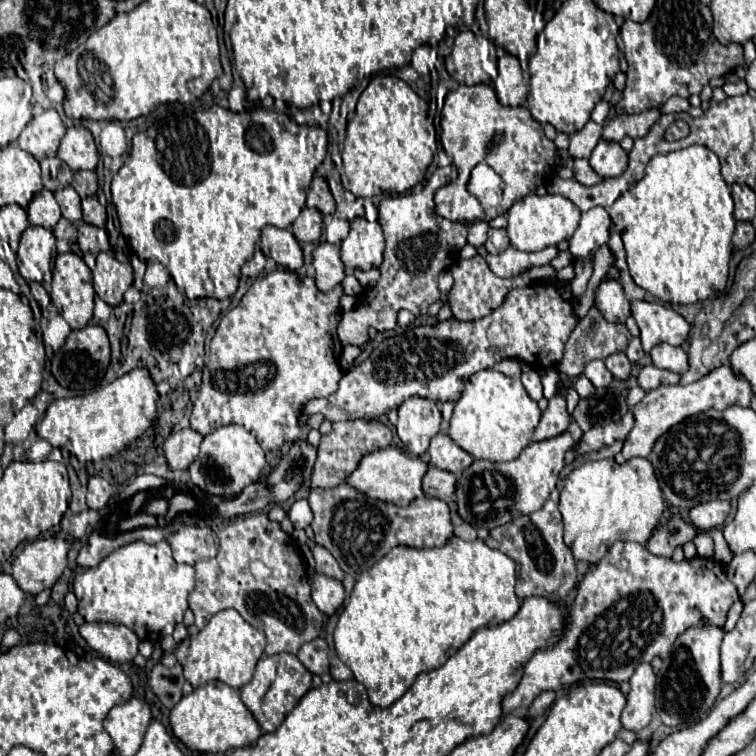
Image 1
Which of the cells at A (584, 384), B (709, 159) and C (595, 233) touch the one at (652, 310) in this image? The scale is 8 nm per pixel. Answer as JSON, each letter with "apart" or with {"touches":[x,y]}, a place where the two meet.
{"A":"apart","B":{"touches":[664,303]},"C":"apart"}

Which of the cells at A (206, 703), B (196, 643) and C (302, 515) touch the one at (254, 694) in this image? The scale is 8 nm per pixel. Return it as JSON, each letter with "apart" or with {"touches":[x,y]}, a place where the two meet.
{"A":{"touches":[249,711]},"B":{"touches":[254,672]},"C":"apart"}

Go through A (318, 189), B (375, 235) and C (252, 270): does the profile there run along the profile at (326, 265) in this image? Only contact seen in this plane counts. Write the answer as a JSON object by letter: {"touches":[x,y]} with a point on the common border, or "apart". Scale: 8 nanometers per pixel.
{"A":"apart","B":{"touches":[341,259]},"C":"apart"}

